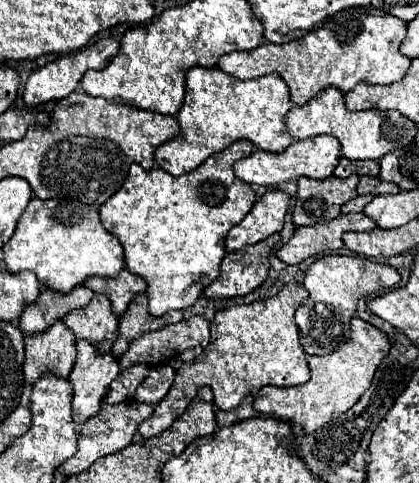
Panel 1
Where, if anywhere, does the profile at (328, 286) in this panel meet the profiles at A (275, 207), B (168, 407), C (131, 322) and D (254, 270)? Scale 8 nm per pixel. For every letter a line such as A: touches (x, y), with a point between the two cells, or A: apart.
A: apart
B: touches (295, 319)
C: apart
D: apart

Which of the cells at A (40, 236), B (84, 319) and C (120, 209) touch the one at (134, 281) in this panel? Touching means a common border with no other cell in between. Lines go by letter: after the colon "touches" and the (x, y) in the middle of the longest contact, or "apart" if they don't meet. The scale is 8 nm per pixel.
A: touches (102, 276)
B: touches (110, 302)
C: touches (139, 276)

